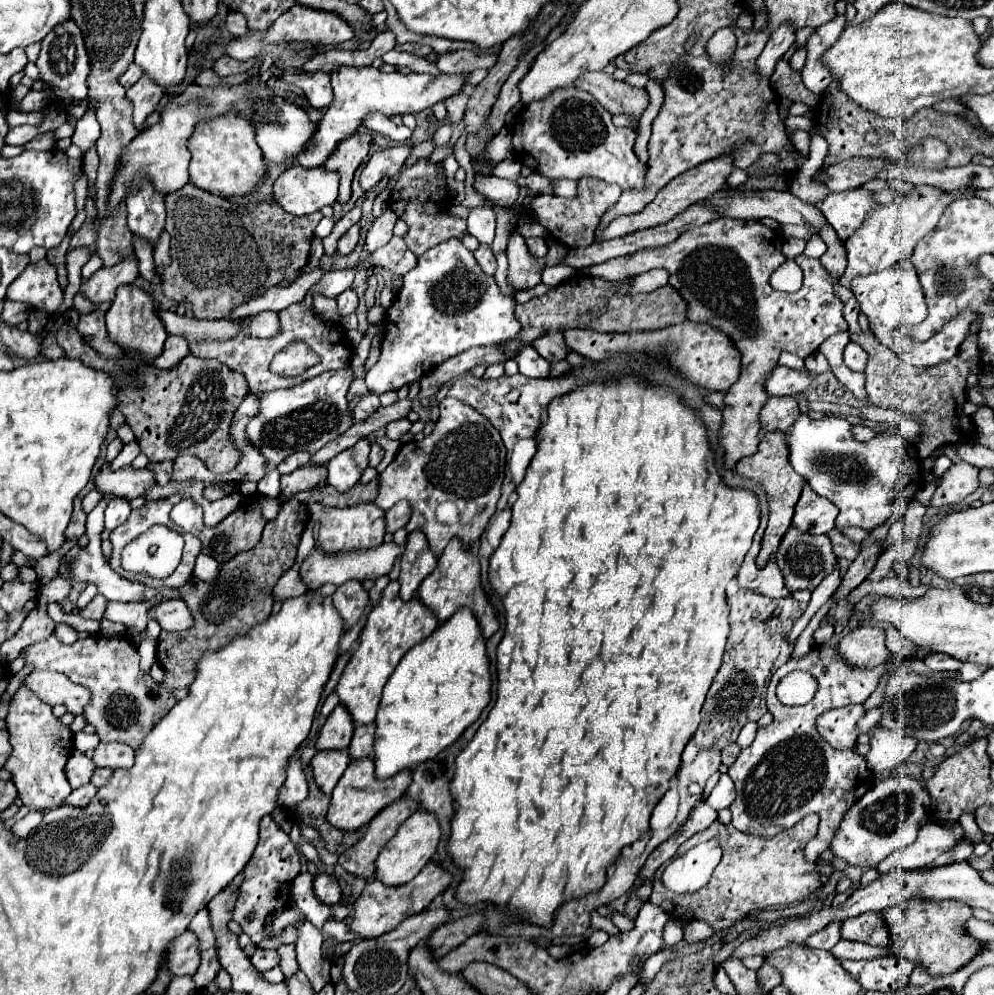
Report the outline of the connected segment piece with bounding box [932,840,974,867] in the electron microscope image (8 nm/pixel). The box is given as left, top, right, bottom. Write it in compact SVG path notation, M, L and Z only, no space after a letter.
M963 840L953 850L949 850L939 856L936 861L932 863L932 866L941 867L966 860L973 853L973 850L973 844L968 840Z

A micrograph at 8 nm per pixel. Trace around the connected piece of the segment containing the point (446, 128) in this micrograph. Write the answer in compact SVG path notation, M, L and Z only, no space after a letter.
M442 125L440 129L436 129L436 133L432 135L434 147L442 147L442 145L446 145L446 143L448 143L448 139L450 139L450 135L452 135L450 125Z

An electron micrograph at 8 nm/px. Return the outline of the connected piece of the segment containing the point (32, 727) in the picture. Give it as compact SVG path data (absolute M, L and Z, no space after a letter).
M22 685L10 701L6 727L10 731L10 743L14 751L8 757L4 769L12 773L12 783L16 785L22 803L40 811L64 805L66 797L72 793L64 773L68 757L74 751L74 733L70 731L70 725L60 723L60 719L52 713L52 707L36 699L32 689Z

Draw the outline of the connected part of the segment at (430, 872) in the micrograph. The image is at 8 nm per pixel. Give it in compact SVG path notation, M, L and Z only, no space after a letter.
M428 863L408 885L388 887L382 881L368 883L364 887L362 895L354 903L354 913L352 913L354 919L350 923L350 929L356 931L358 935L362 935L364 939L380 937L380 935L396 929L396 925L400 925L410 915L416 915L416 913L424 911L434 901L434 897L444 893L444 889L450 885L450 881L452 881L450 871L446 871L438 863Z

